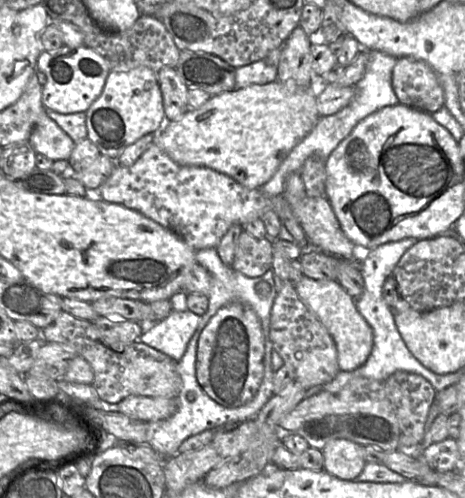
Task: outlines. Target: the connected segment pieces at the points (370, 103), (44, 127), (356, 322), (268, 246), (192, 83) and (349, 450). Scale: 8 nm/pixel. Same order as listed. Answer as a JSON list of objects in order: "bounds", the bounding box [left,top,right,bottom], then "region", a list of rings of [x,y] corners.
[{"bounds":[259,51,399,196],"region":[[[378,51],[368,52],[368,63],[363,77],[356,83],[355,94],[350,103],[333,115],[320,117],[315,127],[287,155],[273,176],[259,189],[267,196],[283,194],[287,176],[299,172],[311,156],[327,160],[338,144],[346,138],[353,128],[364,118],[380,110],[399,103],[392,87],[392,70],[397,58]]]},{"bounds":[29,108,75,161],"region":[[[46,108],[40,114],[29,142],[36,153],[53,161],[68,160],[75,146],[71,137],[48,116]]]},{"bounds":[295,275,373,371],"region":[[[303,275],[295,284],[295,290],[308,309],[323,324],[332,337],[341,371],[352,371],[362,366],[373,348],[373,330],[356,308],[351,297],[337,281],[314,280]]]},{"bounds":[232,231,273,278],"region":[[[242,231],[237,241],[232,269],[251,278],[262,276],[272,267],[273,242],[268,237],[257,239]]]},{"bounds":[175,50,235,96],"region":[[[182,50],[175,67],[188,88],[204,90],[214,96],[235,88],[235,68],[218,56]]]},{"bounds":[321,440,366,480],"region":[[[331,440],[321,450],[324,459],[323,470],[341,480],[355,480],[366,464],[363,451],[364,446],[351,440]]]}]

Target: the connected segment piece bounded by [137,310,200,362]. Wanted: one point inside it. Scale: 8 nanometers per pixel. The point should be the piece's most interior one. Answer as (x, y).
(170, 336)

